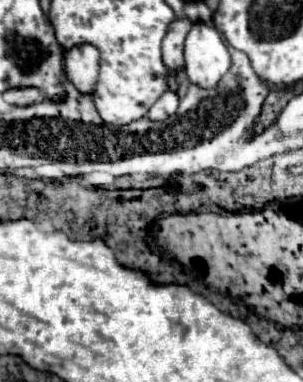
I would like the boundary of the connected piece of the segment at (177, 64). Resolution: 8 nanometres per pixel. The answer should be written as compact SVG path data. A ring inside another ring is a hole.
M177 16L165 38L163 38L163 64L169 72L181 72L183 70L183 40L191 28L191 22L183 16Z

